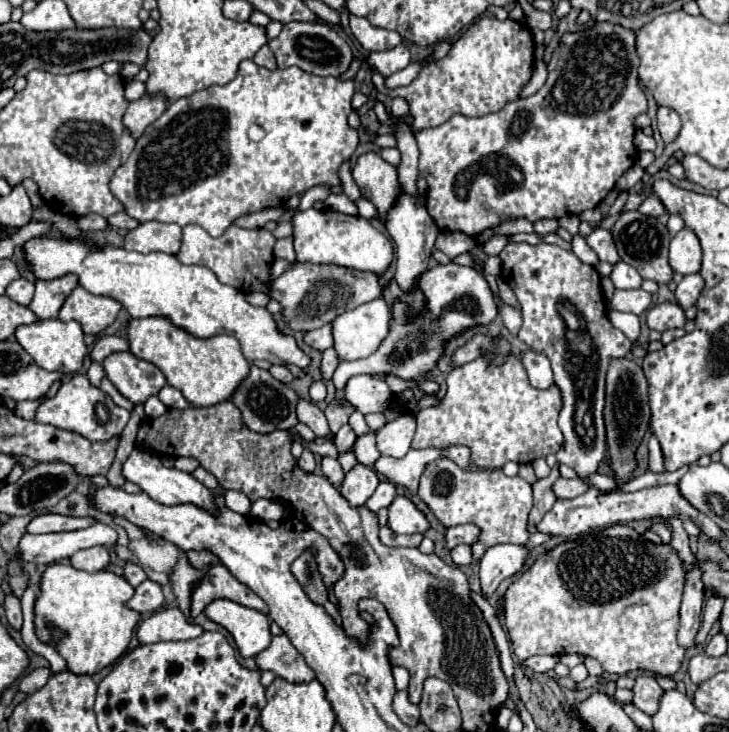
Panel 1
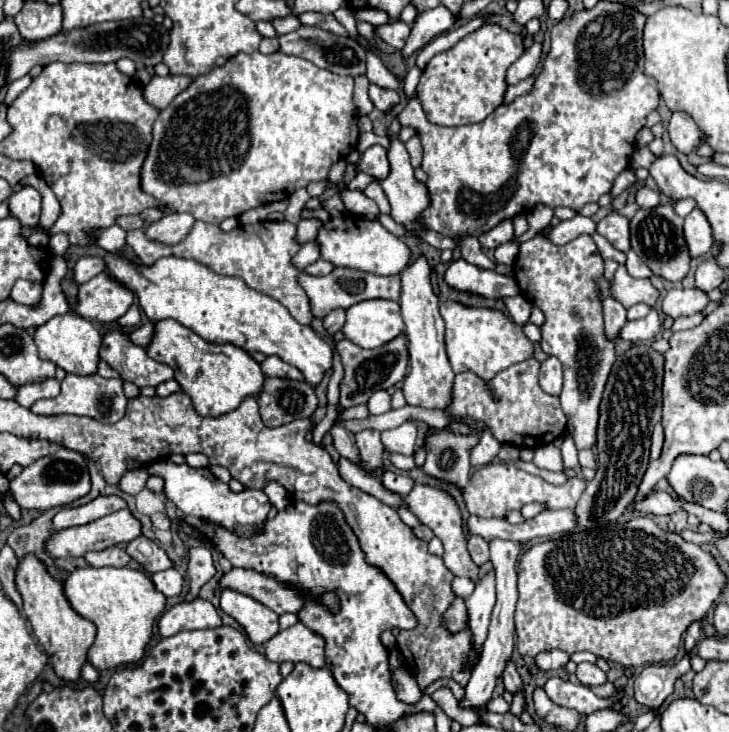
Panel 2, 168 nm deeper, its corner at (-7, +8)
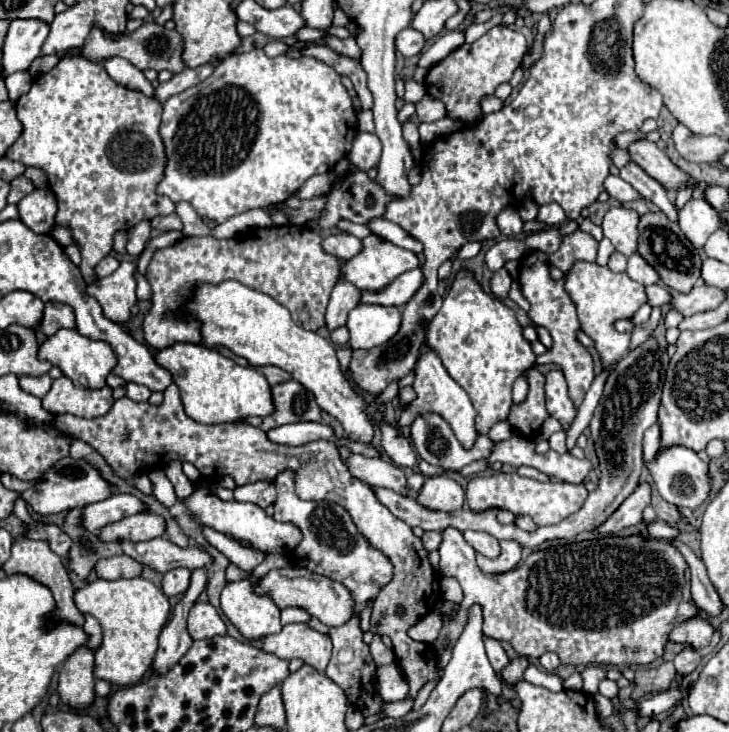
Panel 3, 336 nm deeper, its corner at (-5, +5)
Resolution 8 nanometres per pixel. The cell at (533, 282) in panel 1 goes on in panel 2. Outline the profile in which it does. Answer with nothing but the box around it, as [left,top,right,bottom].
[514,235,616,449]

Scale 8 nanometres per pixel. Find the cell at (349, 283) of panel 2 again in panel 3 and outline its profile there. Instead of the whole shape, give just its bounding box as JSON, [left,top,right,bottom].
[360,268,422,306]

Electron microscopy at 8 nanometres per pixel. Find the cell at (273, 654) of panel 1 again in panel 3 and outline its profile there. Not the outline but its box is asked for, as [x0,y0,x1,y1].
[264,624,332,672]

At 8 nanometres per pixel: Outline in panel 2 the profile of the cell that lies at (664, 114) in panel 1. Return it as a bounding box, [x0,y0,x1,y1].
[668,111,706,153]

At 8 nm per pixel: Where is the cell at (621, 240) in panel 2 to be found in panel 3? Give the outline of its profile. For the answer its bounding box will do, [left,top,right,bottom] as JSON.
[602,206,638,256]

